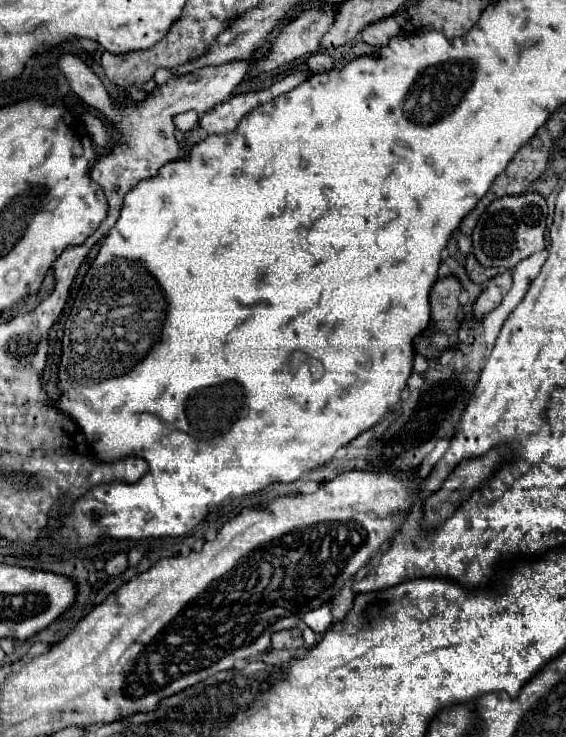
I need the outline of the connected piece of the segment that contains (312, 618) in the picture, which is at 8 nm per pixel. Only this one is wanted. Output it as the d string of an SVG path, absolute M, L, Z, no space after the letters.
M325 604L325 606L317 608L317 610L305 612L301 620L303 620L315 634L323 634L323 632L329 628L329 624L331 624L331 610L329 610L329 604Z

